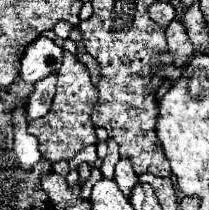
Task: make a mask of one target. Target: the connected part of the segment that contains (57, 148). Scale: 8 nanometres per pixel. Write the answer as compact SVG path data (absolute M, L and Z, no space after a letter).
M65 52L63 54L63 64L57 72L57 92L55 92L51 110L47 112L47 116L29 122L29 132L33 136L37 136L39 152L43 154L43 158L47 158L51 162L71 160L77 152L81 152L89 144L97 146L99 158L103 158L107 154L107 142L97 140L95 126L91 124L91 112L93 112L93 106L95 106L97 98L99 98L97 88L91 84L87 66L81 64L75 54Z

